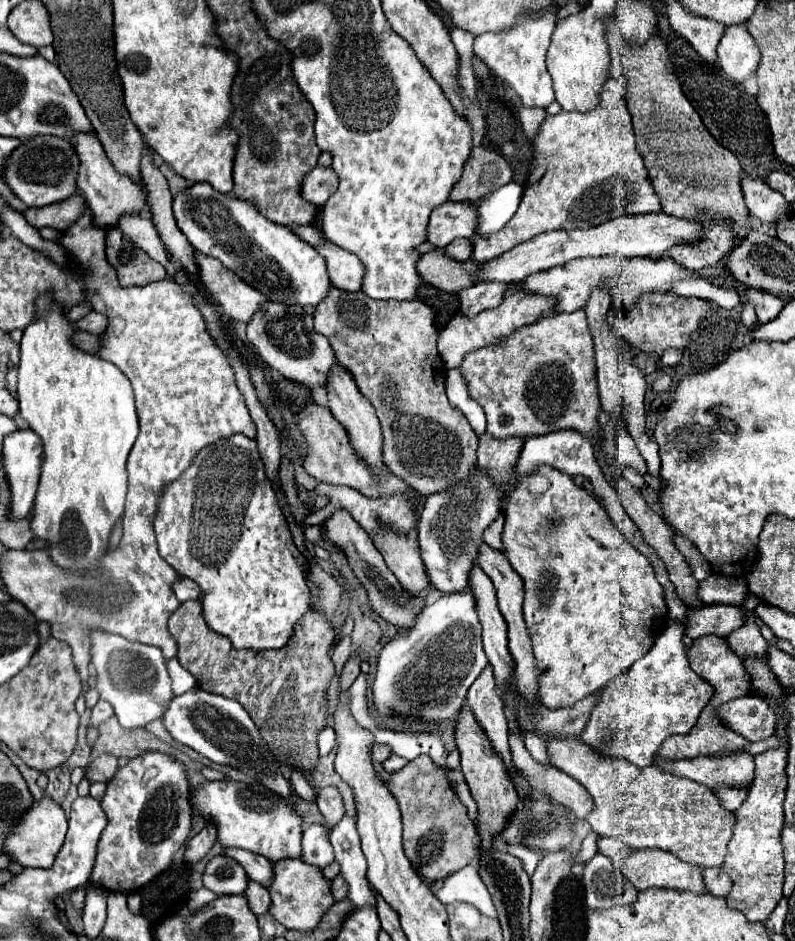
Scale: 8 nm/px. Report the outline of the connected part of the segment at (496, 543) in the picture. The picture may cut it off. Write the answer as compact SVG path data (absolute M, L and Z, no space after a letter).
M498 515L498 517L496 517L496 519L486 527L486 533L484 533L484 541L486 541L490 547L498 549L498 551L502 551L502 549L504 549L504 547L502 547L502 541L500 541L502 525L504 525L504 517L502 517L502 515Z

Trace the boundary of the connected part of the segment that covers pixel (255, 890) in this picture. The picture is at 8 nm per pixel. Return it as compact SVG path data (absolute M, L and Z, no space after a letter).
M248 881L248 887L244 891L246 899L248 899L248 905L252 909L252 913L260 915L260 913L266 913L270 909L270 893L266 887L254 883L254 881Z

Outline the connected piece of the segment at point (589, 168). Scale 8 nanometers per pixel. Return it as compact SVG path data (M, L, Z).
M608 79L604 83L604 89L600 93L600 103L590 113L578 113L578 111L562 111L558 115L550 115L542 121L540 131L532 139L532 171L528 177L528 185L524 189L522 203L518 211L514 213L512 221L502 229L502 233L494 233L492 237L478 237L474 245L472 259L476 263L490 261L494 257L500 257L504 251L510 251L512 247L540 235L546 231L556 229L576 229L576 227L590 227L600 225L604 221L610 221L610 217L620 215L638 215L638 213L654 213L660 211L660 197L656 195L644 161L636 149L636 139L632 131L632 119L626 107L626 81L622 79Z

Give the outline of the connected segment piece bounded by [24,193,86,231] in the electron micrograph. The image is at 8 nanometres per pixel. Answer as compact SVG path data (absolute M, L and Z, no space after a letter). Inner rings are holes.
M80 193L68 197L66 201L58 201L54 205L46 207L28 207L24 211L24 217L34 227L52 227L58 231L68 229L80 215L82 209L86 209L86 201Z

